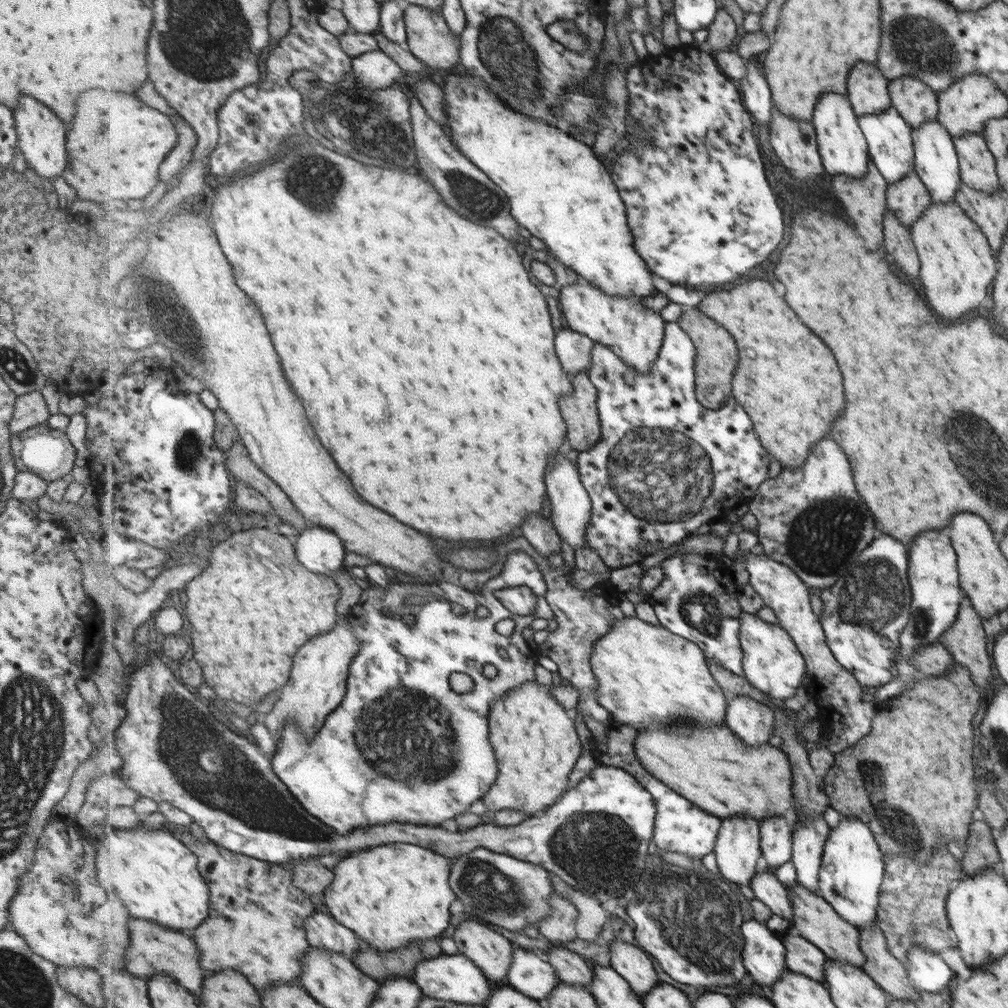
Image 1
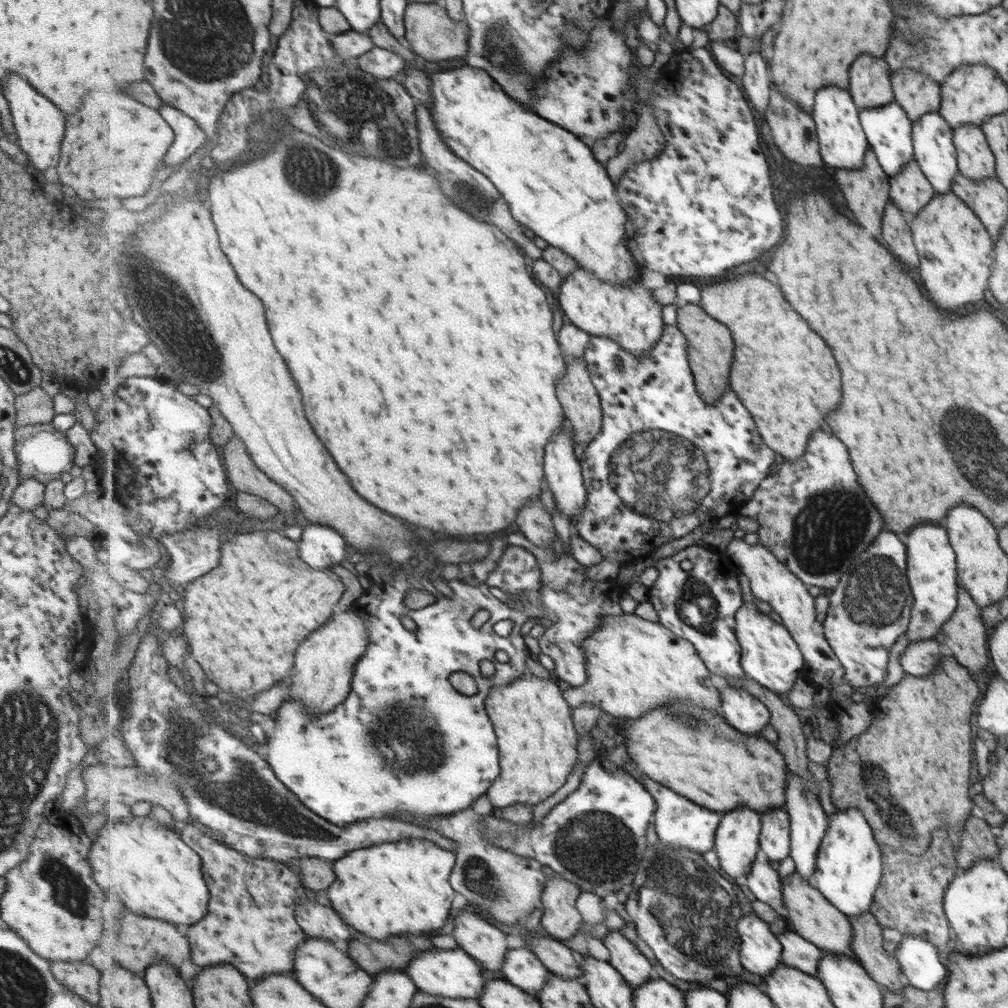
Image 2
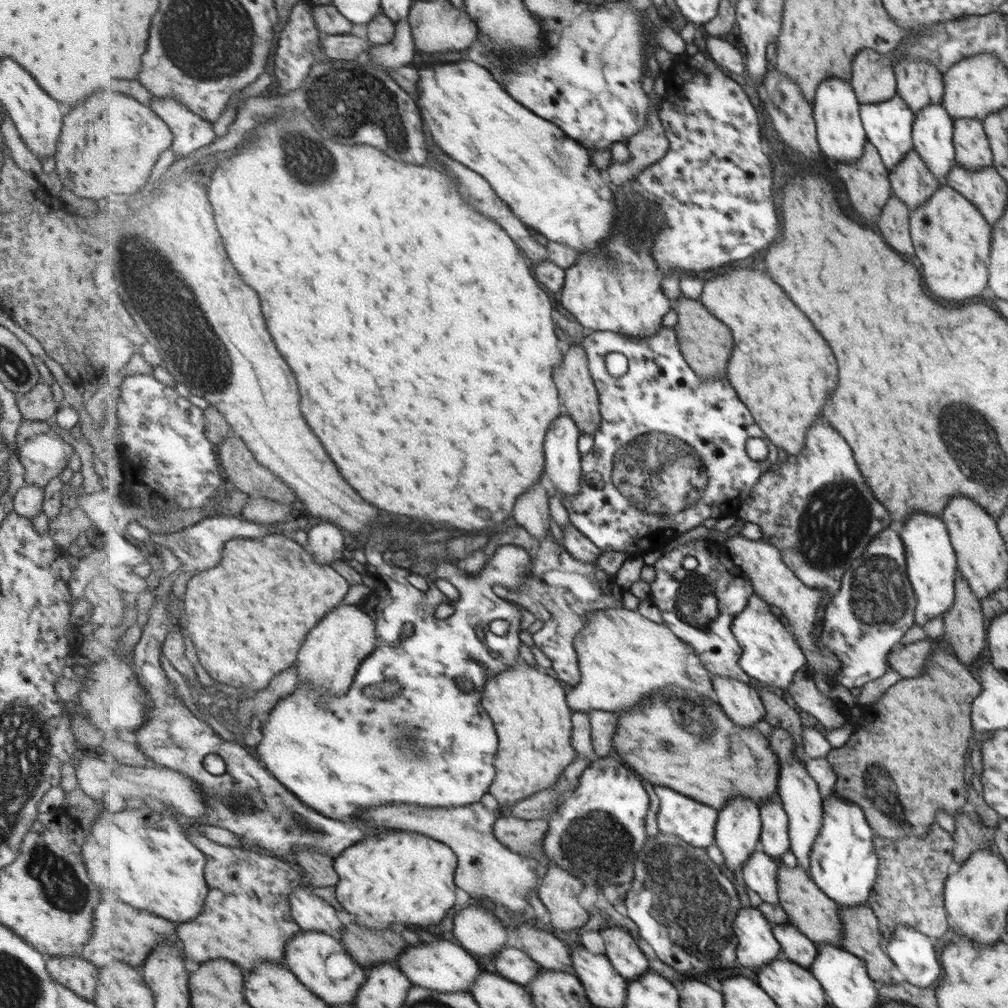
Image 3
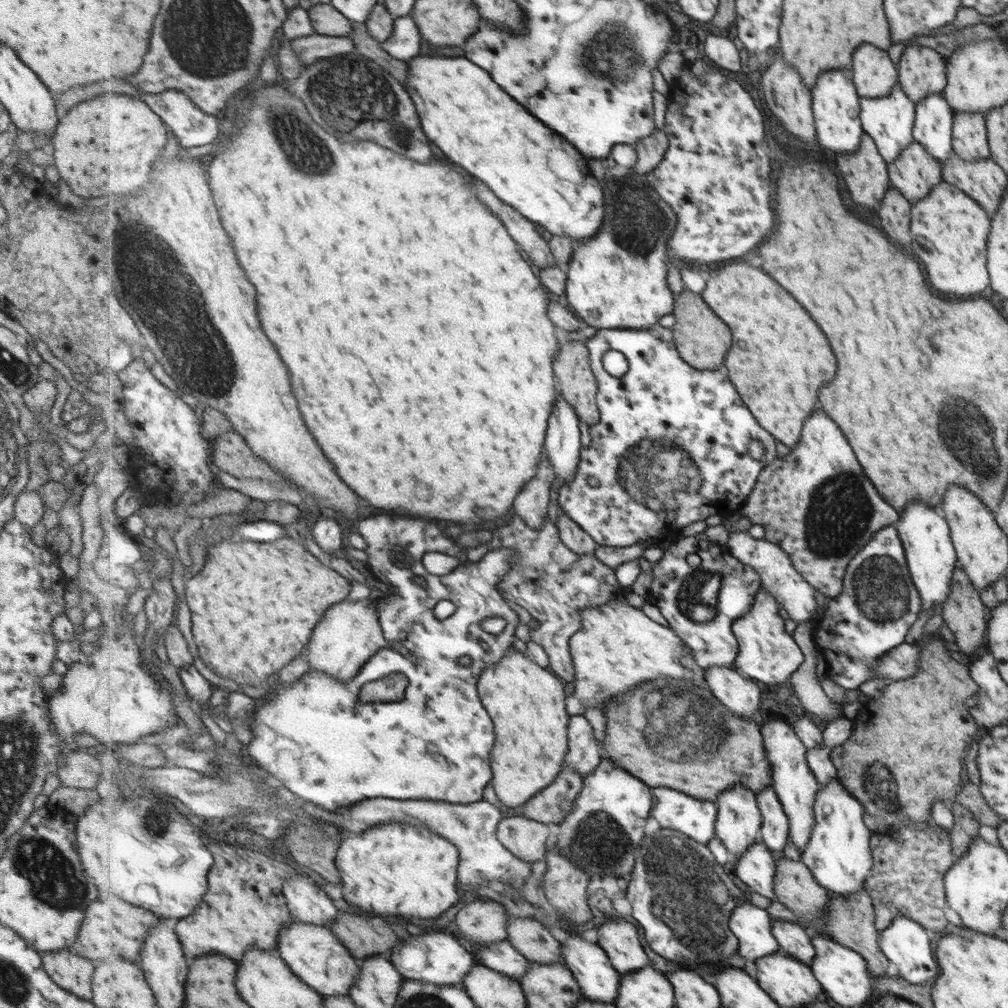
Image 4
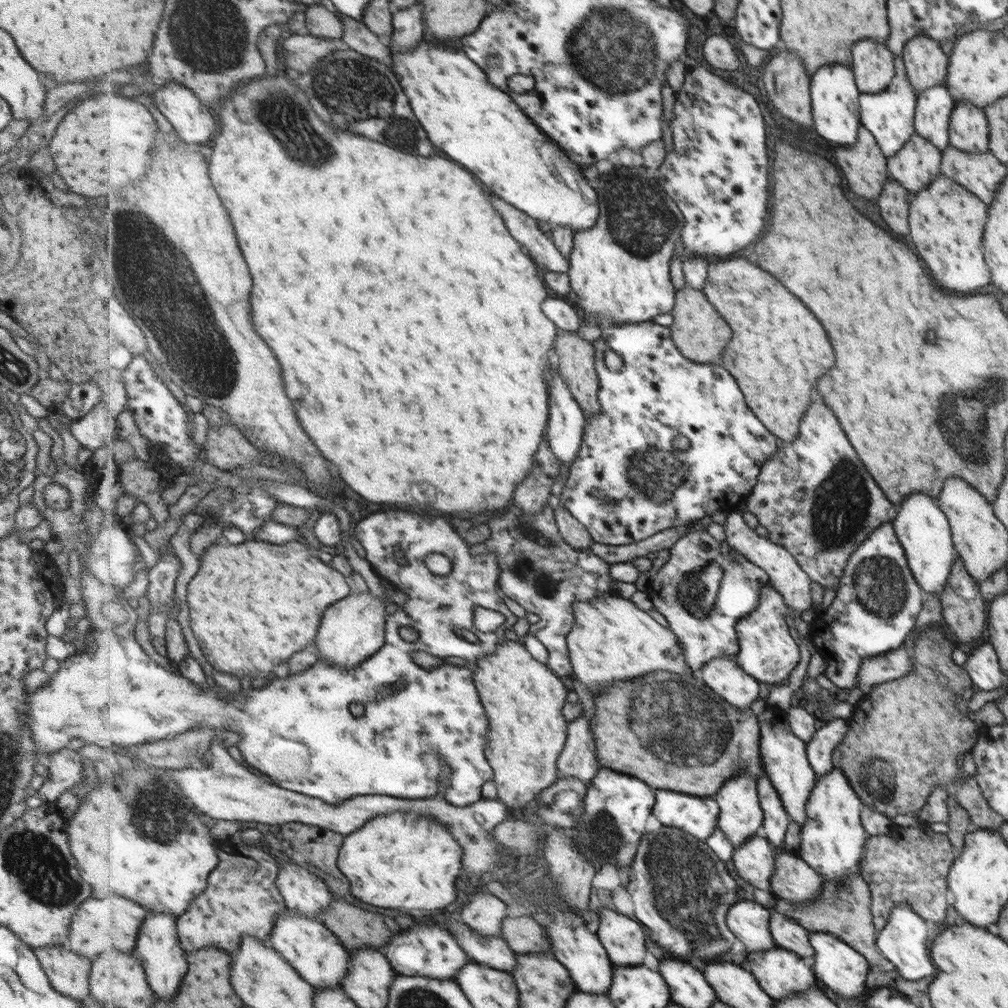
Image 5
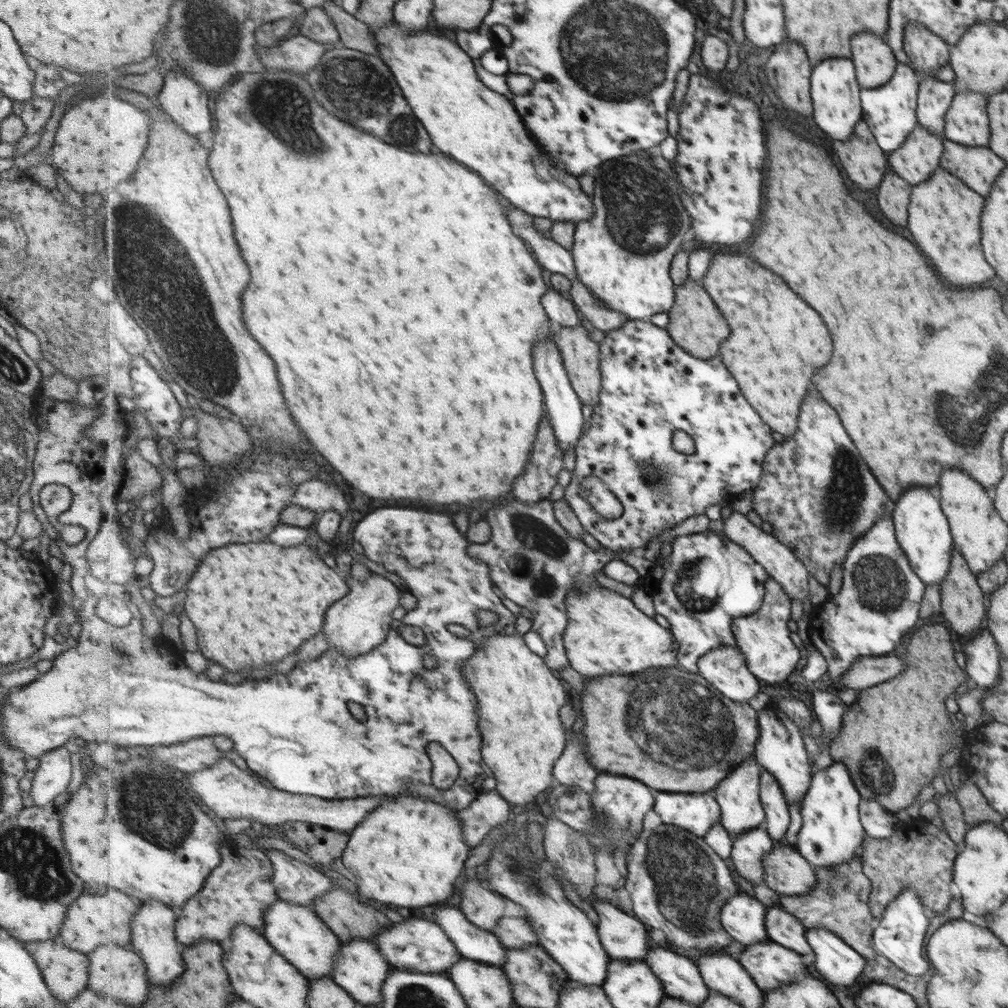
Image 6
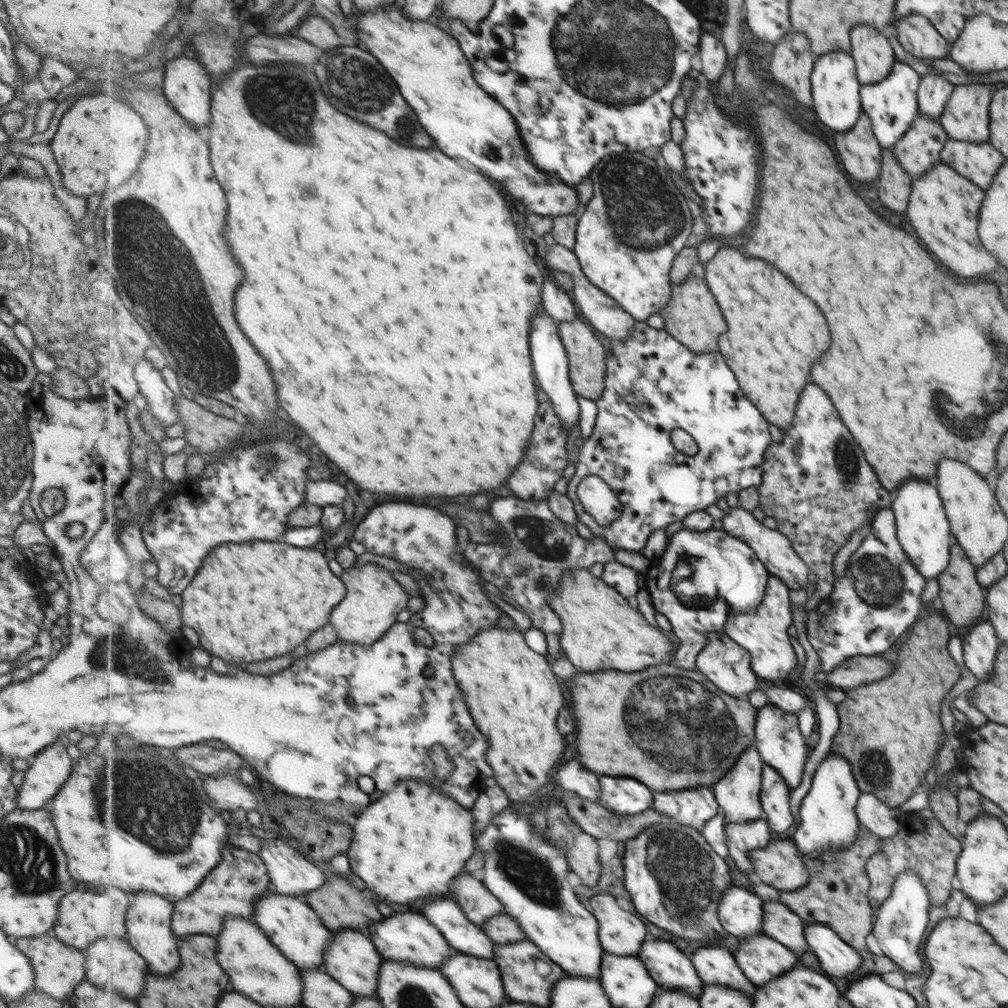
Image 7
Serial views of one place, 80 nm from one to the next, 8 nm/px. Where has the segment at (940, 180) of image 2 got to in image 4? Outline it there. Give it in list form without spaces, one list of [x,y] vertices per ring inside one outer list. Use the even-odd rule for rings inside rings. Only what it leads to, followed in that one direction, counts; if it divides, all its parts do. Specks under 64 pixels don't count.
[[[942,93],[927,95],[916,104],[913,141],[942,165],[952,158],[951,106]]]

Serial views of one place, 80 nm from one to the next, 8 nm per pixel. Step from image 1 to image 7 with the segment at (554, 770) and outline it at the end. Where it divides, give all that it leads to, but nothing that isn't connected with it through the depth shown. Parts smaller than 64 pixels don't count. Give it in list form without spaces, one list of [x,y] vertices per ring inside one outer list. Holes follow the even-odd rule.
[[[487,628],[457,650],[452,658],[452,667],[477,726],[493,742],[487,758],[496,772],[494,777],[498,784],[508,792],[513,802],[524,802],[531,794],[548,790],[551,781],[549,772],[565,752],[563,734],[557,730],[557,718],[565,706],[565,692],[547,656],[533,650],[527,644],[524,632],[516,628]]]

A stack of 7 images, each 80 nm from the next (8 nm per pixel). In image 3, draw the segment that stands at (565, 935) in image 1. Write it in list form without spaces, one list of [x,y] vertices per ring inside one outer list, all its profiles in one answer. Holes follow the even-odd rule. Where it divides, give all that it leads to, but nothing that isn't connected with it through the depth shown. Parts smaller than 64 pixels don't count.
[[[550,860],[538,898],[551,912],[550,924],[555,933],[571,932],[589,922],[590,912],[581,904],[580,896],[586,888],[582,880],[572,872]]]

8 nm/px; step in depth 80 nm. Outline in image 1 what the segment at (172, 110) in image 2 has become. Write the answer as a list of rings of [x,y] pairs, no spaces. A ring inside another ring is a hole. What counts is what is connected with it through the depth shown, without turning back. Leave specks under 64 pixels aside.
[[[173,115],[172,121],[177,124],[177,133],[181,134],[181,140],[177,144],[177,148],[173,148],[169,160],[165,160],[165,164],[161,164],[161,178],[165,182],[175,180],[177,172],[186,164],[189,165],[193,154],[195,154],[195,148],[197,148],[197,134],[189,122],[181,115]]]

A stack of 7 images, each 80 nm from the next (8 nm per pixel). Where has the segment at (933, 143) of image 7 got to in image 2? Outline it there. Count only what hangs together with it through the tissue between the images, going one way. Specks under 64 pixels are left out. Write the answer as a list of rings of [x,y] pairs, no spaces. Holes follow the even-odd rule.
[[[913,160],[889,179],[889,197],[893,205],[909,219],[935,198],[935,189]]]

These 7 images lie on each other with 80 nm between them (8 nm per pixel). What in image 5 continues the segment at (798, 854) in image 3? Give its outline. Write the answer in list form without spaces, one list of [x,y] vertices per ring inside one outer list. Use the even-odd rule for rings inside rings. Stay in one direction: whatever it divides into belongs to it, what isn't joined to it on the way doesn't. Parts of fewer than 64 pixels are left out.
[[[767,707],[764,712],[758,715],[758,720],[760,721],[762,734],[760,754],[762,763],[769,775],[769,780],[772,781],[777,794],[780,796],[786,812],[798,824],[798,832],[800,834],[802,822],[807,819],[804,808],[807,806],[808,796],[811,794],[810,790],[813,788],[817,775],[807,764],[808,758],[805,758],[803,742],[801,742],[800,737],[793,734],[784,712]]]

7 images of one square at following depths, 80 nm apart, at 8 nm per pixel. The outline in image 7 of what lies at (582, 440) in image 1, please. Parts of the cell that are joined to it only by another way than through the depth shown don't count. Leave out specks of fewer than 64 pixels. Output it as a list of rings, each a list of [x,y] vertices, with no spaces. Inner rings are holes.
[[[581,316],[575,320],[559,324],[560,335],[565,343],[570,360],[570,379],[576,392],[585,398],[598,401],[606,389],[608,378],[608,362],[601,340],[597,338],[595,328],[587,326]]]

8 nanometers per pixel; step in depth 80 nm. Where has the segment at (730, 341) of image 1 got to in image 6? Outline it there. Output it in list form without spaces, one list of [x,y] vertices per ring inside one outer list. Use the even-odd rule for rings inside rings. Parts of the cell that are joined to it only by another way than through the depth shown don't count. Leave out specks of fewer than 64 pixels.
[[[690,278],[685,284],[676,287],[676,303],[668,313],[670,323],[667,329],[670,335],[677,341],[677,344],[696,357],[705,360],[716,358],[719,348],[721,348],[721,342],[727,340],[731,334],[731,328],[725,320],[725,316],[719,312],[708,289],[702,282],[695,279]]]

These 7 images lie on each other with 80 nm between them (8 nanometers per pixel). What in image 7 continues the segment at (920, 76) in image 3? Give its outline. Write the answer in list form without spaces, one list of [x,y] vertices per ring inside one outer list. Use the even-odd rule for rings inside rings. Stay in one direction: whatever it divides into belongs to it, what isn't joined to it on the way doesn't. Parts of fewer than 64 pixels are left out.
[[[909,15],[891,25],[894,27],[894,35],[909,52],[917,58],[947,58],[949,42],[936,31],[927,17],[921,15]]]

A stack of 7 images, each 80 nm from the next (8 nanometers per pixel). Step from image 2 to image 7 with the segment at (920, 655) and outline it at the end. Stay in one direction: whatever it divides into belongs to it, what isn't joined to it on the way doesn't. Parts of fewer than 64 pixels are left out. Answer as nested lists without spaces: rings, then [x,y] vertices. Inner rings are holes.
[[[857,655],[827,673],[826,681],[842,690],[875,682],[893,672],[895,666],[877,656]]]

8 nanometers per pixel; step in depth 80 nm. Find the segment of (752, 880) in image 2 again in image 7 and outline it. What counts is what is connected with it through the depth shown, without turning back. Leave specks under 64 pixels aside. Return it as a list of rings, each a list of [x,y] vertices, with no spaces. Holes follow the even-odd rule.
[[[757,819],[746,823],[726,823],[727,844],[730,856],[741,871],[754,877],[754,862],[751,851],[765,848],[774,839],[767,819]]]

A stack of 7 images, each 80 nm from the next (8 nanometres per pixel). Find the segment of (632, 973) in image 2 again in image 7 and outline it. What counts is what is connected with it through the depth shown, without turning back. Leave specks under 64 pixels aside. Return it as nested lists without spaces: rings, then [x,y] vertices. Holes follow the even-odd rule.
[[[598,893],[589,899],[593,914],[600,922],[600,941],[607,953],[619,956],[639,956],[644,942],[650,937],[648,925],[631,910],[626,910],[613,893]]]

